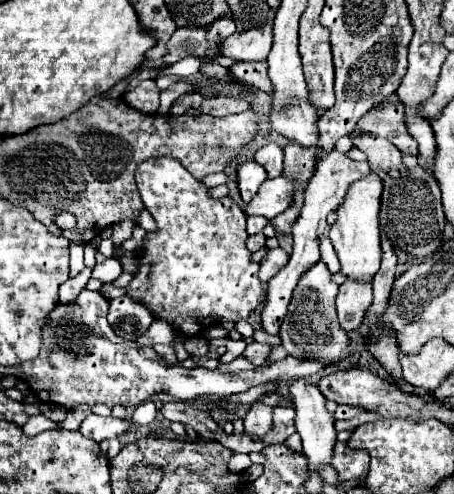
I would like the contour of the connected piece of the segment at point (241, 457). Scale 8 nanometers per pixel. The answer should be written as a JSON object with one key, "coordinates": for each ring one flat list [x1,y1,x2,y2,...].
{"coordinates":[[233,453,229,459,229,471,231,473,241,473,241,471,249,469,249,465,251,465,251,459,245,453]]}

